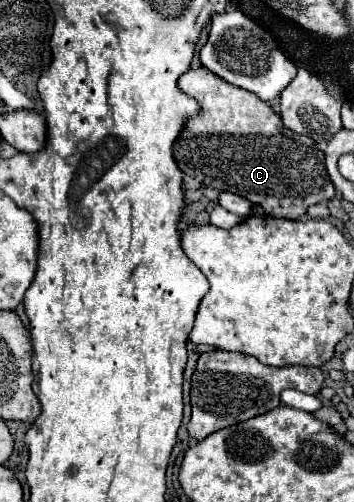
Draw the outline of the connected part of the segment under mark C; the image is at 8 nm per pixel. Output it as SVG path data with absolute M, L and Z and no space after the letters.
M207 68L185 72L179 78L179 88L201 104L199 116L191 118L185 124L183 132L179 134L179 138L173 146L173 154L175 154L177 164L183 170L183 174L193 176L203 186L239 194L239 196L247 198L249 202L265 208L265 214L269 214L269 216L289 218L289 220L297 220L297 218L305 216L305 210L311 204L327 202L335 196L335 188L325 170L323 152L317 148L317 144L311 138L289 132L289 128L283 126L281 118L273 112L273 108L267 102L259 100L255 94L251 94L247 90L231 86L229 82L215 76Z

